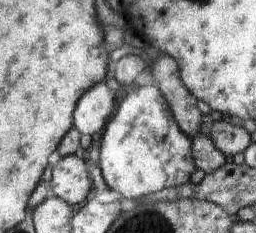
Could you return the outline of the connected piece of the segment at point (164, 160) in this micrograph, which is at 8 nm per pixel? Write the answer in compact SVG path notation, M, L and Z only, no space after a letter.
M156 84L132 89L117 106L99 136L101 144L98 165L104 181L107 187L119 191L126 199L135 200L142 195L184 185L191 181L191 175L196 171L197 167L192 158L192 139L178 127L170 104L159 92Z

